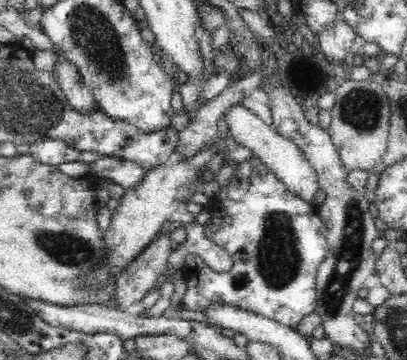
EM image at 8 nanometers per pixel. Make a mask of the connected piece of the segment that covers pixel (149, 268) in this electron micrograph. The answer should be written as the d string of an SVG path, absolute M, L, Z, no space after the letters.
M170 224L162 228L161 235L145 250L117 279L115 308L126 310L133 304L140 303L146 294L156 286L163 274L168 258L174 250Z

